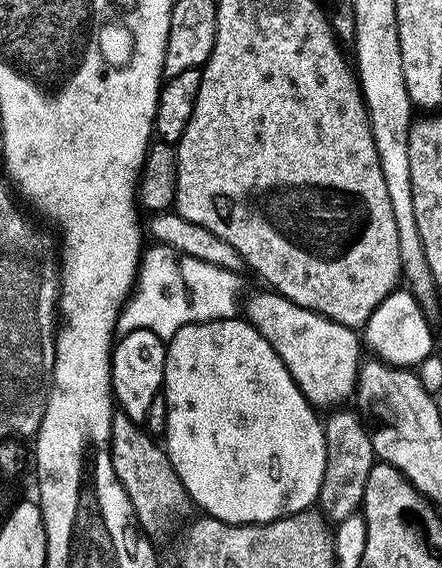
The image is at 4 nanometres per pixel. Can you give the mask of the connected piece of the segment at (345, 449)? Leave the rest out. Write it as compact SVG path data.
M336 410L326 420L328 434L328 461L322 490L318 501L319 511L333 525L339 526L346 518L357 515L364 507L364 495L371 470L378 463L378 457L372 445L372 432L364 429L360 416L356 412Z

